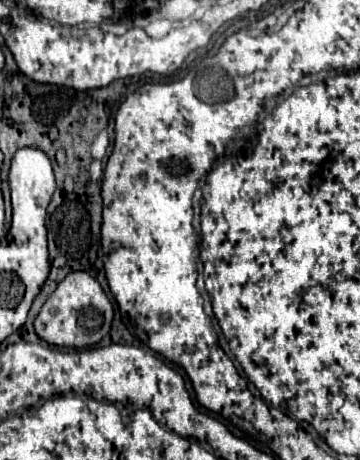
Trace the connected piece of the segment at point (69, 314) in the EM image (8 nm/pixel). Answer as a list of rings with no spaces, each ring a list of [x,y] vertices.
[[[74,271],[64,277],[64,281],[56,287],[56,291],[48,297],[42,311],[38,313],[34,327],[40,339],[58,347],[88,347],[98,343],[112,325],[114,309],[108,301],[104,289],[98,285],[94,277],[84,271]]]

